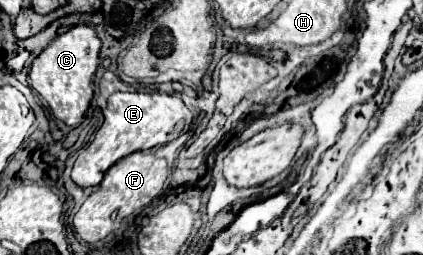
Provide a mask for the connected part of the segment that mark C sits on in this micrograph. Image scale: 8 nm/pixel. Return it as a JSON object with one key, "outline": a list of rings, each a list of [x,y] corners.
{"outline":[[[86,24],[72,26],[66,34],[60,34],[42,50],[30,64],[28,70],[28,84],[30,88],[40,94],[46,102],[50,112],[66,122],[68,126],[78,126],[90,106],[94,88],[92,88],[92,76],[100,64],[98,58],[100,52],[100,40],[96,36],[96,30]]]}

